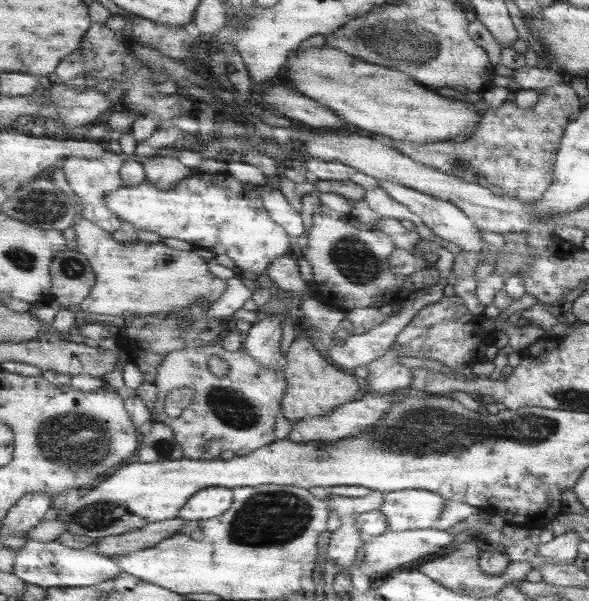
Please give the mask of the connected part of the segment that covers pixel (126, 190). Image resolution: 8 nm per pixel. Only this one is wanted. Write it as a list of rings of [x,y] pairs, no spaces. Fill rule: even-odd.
[[[129,161],[123,167],[125,187],[107,197],[107,205],[135,229],[149,229],[165,237],[175,237],[191,245],[227,255],[235,263],[235,271],[247,277],[263,275],[275,259],[295,255],[291,235],[279,225],[263,199],[263,185],[243,183],[225,173],[203,173],[183,179],[171,189],[161,189],[147,181],[147,169],[139,161]]]

